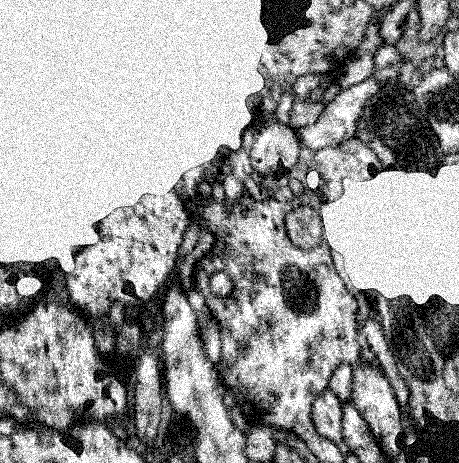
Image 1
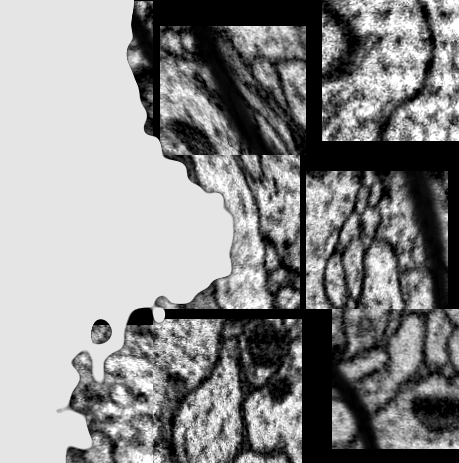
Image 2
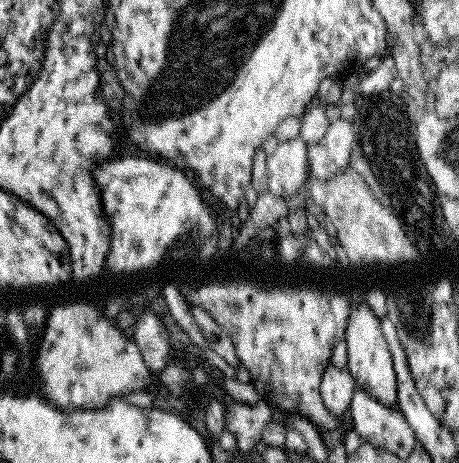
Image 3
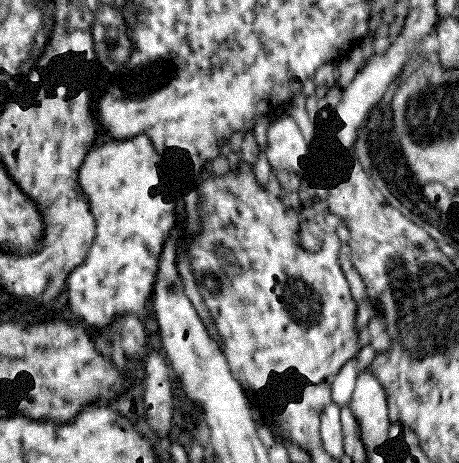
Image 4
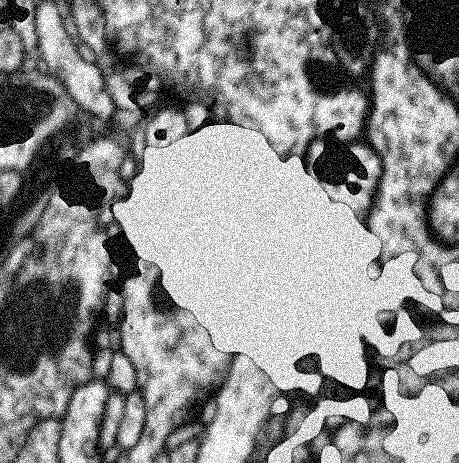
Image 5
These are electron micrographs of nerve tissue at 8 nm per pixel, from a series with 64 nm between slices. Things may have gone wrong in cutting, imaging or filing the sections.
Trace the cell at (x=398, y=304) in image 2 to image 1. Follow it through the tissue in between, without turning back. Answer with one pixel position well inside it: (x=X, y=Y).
(x=373, y=395)

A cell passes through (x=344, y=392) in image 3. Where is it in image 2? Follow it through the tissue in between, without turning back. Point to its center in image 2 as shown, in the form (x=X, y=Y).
(x=335, y=278)

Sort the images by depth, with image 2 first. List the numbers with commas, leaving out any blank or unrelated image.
2, 5, 4, 1, 3

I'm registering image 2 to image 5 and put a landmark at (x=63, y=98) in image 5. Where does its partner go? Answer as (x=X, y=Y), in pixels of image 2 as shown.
(x=404, y=406)

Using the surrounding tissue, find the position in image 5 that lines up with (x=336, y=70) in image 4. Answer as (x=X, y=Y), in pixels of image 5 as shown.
(x=124, y=71)

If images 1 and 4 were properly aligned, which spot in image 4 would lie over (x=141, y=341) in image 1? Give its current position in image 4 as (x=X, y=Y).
(x=143, y=334)

